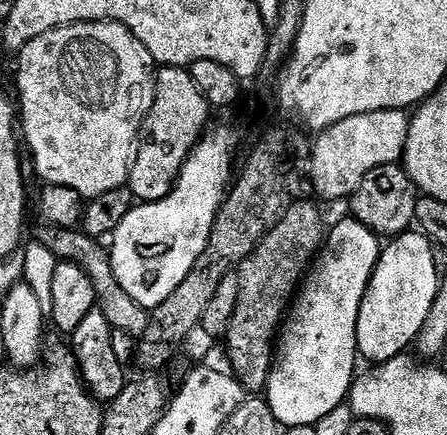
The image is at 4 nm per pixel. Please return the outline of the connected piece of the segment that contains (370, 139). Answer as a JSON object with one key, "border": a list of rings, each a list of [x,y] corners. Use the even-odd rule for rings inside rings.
{"border":[[[408,110],[359,113],[320,132],[312,140],[307,168],[314,189],[325,199],[348,200],[357,192],[363,177],[367,177],[371,169],[400,164],[407,145],[410,118]]]}

